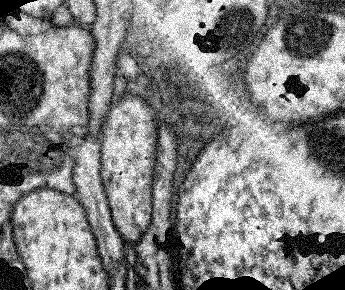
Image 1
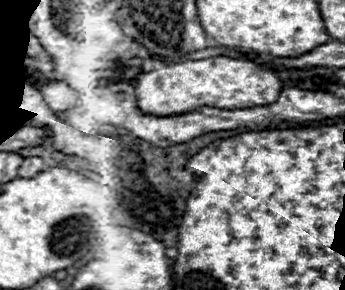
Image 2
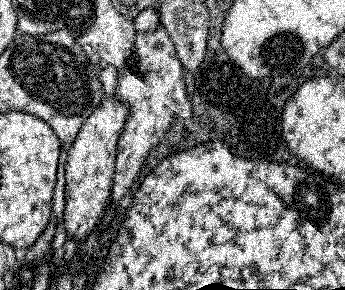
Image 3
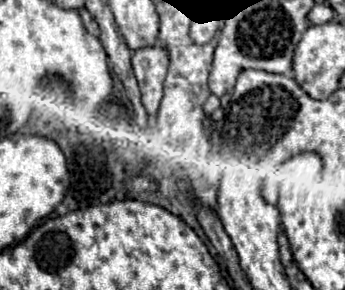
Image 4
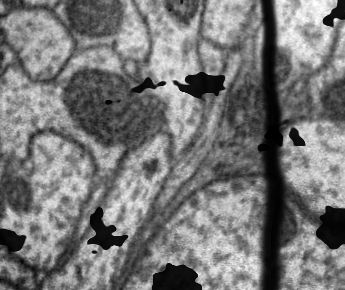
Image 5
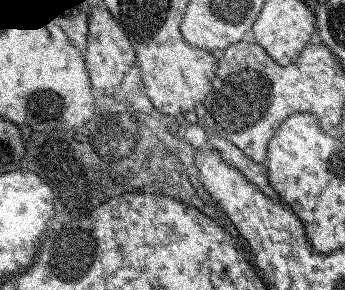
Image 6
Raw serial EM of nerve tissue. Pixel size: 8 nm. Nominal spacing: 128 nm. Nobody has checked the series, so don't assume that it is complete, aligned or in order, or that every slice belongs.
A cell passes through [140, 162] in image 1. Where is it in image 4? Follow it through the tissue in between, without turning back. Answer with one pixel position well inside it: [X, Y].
[253, 227]

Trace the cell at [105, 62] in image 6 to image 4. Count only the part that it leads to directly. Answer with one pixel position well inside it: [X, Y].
[135, 13]

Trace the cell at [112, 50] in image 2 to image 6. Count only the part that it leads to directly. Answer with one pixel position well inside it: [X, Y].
[226, 7]

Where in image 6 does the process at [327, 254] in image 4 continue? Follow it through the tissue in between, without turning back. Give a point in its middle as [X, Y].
[315, 173]

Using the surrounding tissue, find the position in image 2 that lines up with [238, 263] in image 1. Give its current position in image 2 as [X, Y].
[298, 185]

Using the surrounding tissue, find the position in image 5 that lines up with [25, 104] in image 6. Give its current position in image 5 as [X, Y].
[291, 62]

